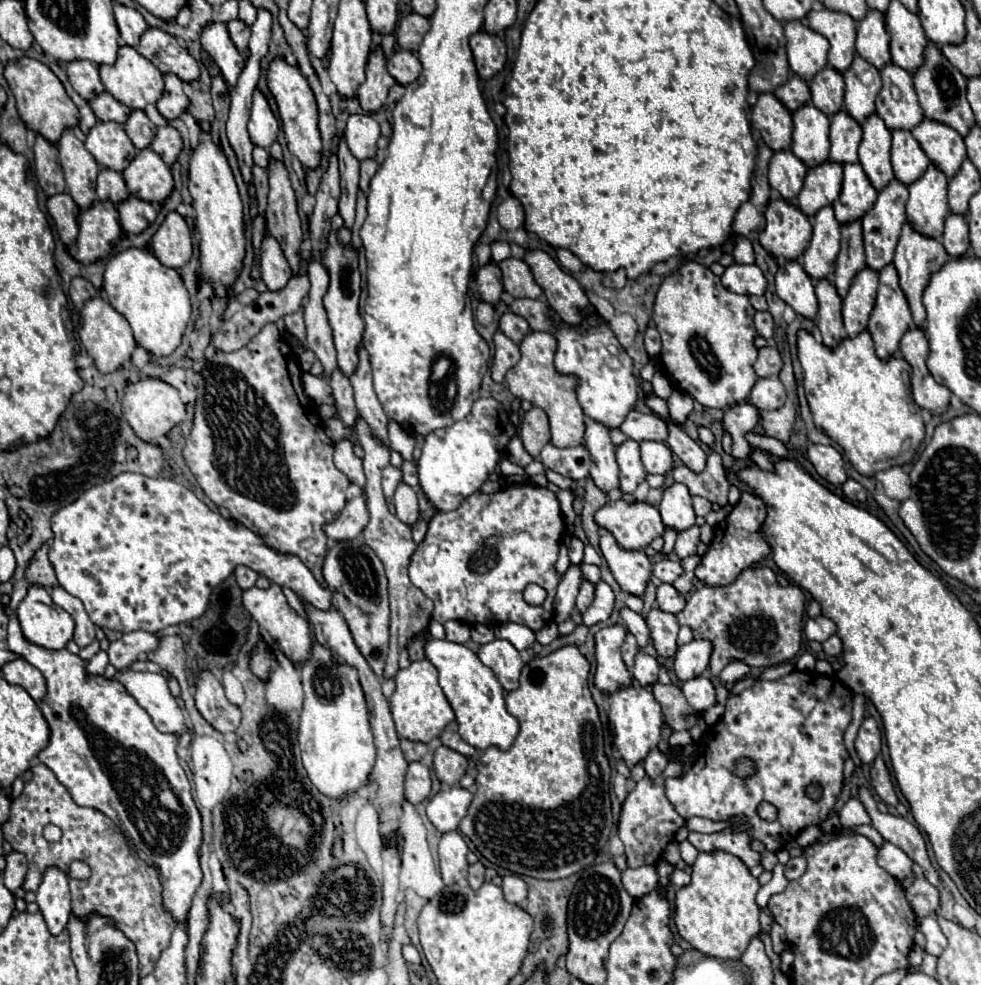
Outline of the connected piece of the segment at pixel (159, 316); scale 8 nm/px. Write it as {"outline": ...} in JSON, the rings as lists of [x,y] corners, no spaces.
{"outline":[[[129,247],[107,261],[103,291],[105,299],[129,321],[137,345],[155,357],[171,355],[179,347],[191,319],[191,303],[177,269],[161,265],[149,249]]]}

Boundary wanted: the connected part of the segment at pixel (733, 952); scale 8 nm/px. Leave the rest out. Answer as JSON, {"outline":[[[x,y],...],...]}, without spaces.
{"outline":[[[721,851],[699,853],[691,869],[691,883],[681,887],[675,899],[673,921],[677,925],[677,933],[703,955],[739,961],[745,947],[749,947],[749,939],[753,939],[761,929],[761,911],[755,903],[759,881],[751,877],[749,869],[737,857]]]}

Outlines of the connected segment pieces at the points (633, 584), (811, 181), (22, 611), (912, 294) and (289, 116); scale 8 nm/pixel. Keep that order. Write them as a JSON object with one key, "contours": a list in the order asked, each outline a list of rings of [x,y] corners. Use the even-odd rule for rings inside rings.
{"contours":[[[[601,531],[601,541],[599,541],[601,553],[619,583],[619,587],[631,595],[643,595],[649,575],[651,575],[651,561],[643,551],[625,551],[621,549],[611,533]]],[[[825,161],[817,167],[811,167],[805,175],[803,189],[797,197],[799,209],[813,217],[821,207],[831,205],[841,191],[841,179],[843,179],[843,165],[835,161]]],[[[41,585],[29,587],[25,599],[17,607],[17,617],[25,639],[43,649],[59,651],[73,639],[73,617],[57,607]]],[[[905,221],[903,229],[901,229],[901,237],[899,237],[899,243],[897,243],[897,249],[895,249],[895,257],[893,257],[893,265],[897,267],[897,273],[899,273],[899,285],[909,301],[909,307],[911,307],[911,313],[913,313],[913,321],[915,325],[923,325],[925,321],[925,307],[921,303],[921,291],[927,287],[929,283],[929,275],[933,271],[937,271],[937,267],[941,267],[941,263],[945,263],[949,259],[949,253],[945,251],[945,247],[933,239],[933,237],[927,237],[927,235],[921,235],[917,229],[913,229],[913,225],[909,221]]],[[[277,57],[271,61],[271,65],[267,69],[267,87],[279,107],[279,117],[283,123],[289,151],[299,157],[303,167],[307,167],[307,169],[317,167],[319,159],[321,159],[321,137],[319,137],[319,129],[317,129],[317,105],[315,105],[315,97],[313,97],[313,91],[311,91],[307,79],[299,71],[299,67],[289,65],[283,57]]]]}

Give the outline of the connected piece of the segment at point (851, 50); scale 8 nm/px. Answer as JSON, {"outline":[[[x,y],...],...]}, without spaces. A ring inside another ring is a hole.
{"outline":[[[821,9],[809,11],[807,25],[813,31],[825,35],[827,41],[831,43],[829,65],[835,67],[837,71],[845,71],[855,55],[855,29],[857,29],[855,19],[841,11]]]}

